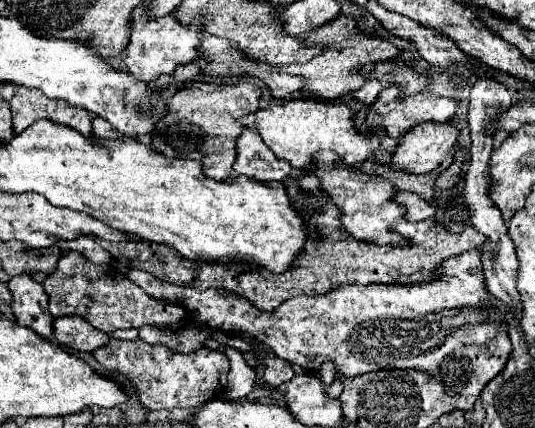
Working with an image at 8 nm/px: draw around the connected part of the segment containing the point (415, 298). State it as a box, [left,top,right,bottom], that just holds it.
[123,249,509,387]

